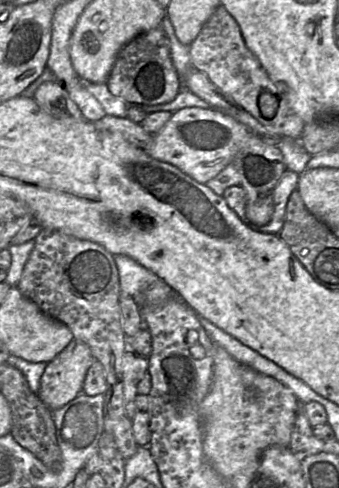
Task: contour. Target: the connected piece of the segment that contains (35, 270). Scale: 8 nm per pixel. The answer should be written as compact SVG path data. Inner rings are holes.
M42 228L34 241L34 248L16 287L42 312L65 324L71 330L73 338L87 344L94 359L104 367L107 382L107 390L104 394L104 431L113 435L120 454L128 460L136 453L138 445L133 436L132 420L126 416L124 410L122 358L127 349L128 338L121 324L120 281L114 255L97 243L80 240L47 228Z

